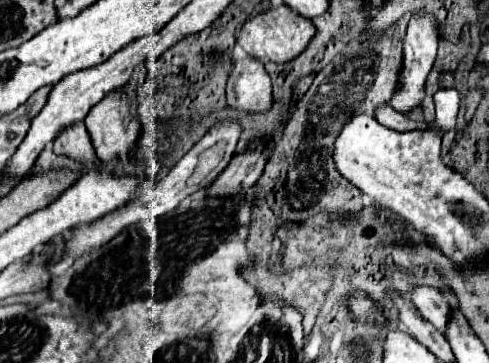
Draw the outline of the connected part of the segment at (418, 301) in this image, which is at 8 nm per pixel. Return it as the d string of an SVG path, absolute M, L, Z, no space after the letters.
M418 286L418 288L414 288L414 294L410 294L410 300L414 302L414 306L422 314L422 318L426 318L430 324L434 324L436 330L446 332L452 310L450 310L450 304L446 302L446 298L438 290L426 290L426 286Z

